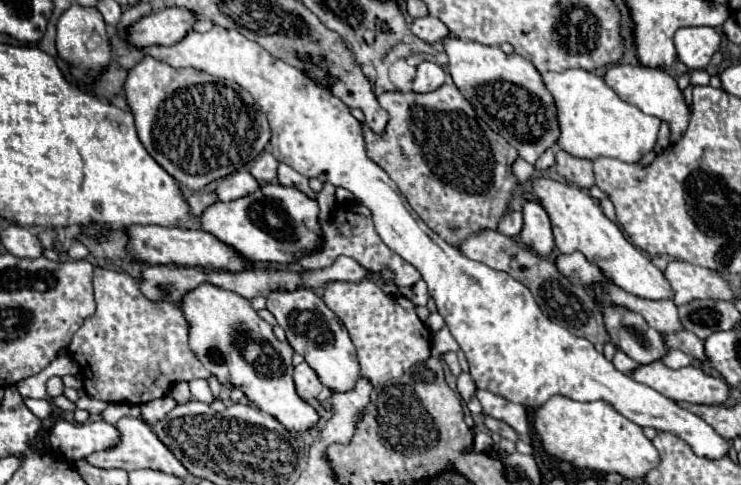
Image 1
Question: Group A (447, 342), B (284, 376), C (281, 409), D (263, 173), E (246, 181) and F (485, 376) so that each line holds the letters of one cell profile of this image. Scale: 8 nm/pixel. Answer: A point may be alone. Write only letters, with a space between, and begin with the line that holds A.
A
B C
D
E
F

